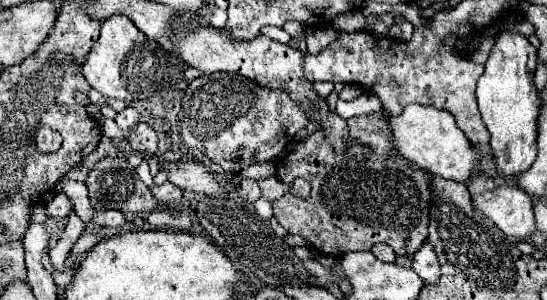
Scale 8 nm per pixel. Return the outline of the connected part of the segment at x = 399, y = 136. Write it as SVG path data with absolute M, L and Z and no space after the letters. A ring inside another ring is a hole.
M408 105L400 115L386 117L392 129L392 143L394 149L406 157L408 161L416 163L418 167L442 175L446 179L456 179L466 183L472 177L480 163L480 153L468 143L464 133L456 127L454 117L448 111L440 111L436 107L422 107L422 105Z

